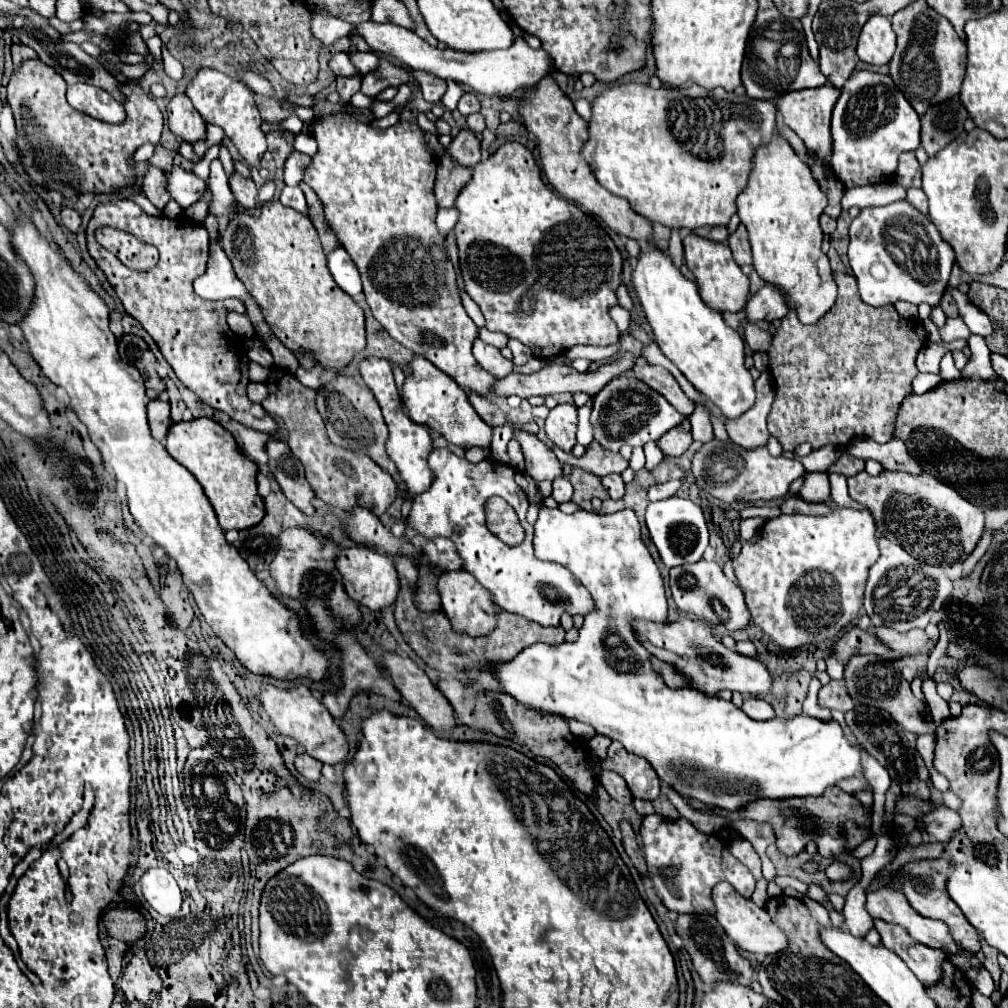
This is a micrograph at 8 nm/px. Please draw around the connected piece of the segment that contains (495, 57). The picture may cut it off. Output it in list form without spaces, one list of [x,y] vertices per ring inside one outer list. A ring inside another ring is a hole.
[[[364,22],[358,24],[354,34],[362,36],[366,44],[378,52],[392,56],[404,64],[408,64],[412,70],[420,70],[426,74],[434,74],[442,80],[454,80],[460,86],[472,88],[478,94],[484,96],[512,96],[518,88],[536,84],[544,74],[552,72],[552,60],[544,50],[532,50],[522,36],[514,40],[510,48],[504,50],[482,50],[482,52],[462,52],[454,48],[434,48],[428,42],[424,42],[420,36],[416,36],[412,30],[406,30],[396,24],[376,24],[376,22]]]

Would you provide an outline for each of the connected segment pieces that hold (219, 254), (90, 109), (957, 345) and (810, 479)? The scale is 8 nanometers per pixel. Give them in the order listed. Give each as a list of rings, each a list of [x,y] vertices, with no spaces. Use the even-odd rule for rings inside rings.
[[[208,214],[202,224],[204,224],[204,228],[210,234],[210,258],[208,258],[208,270],[200,278],[194,280],[196,294],[200,298],[204,298],[204,300],[226,300],[226,298],[240,298],[240,300],[244,300],[248,318],[254,320],[254,326],[264,336],[266,332],[270,332],[270,328],[260,318],[260,310],[258,310],[254,298],[248,294],[246,286],[238,280],[238,276],[234,276],[232,264],[230,264],[228,256],[224,254],[224,250],[220,248],[218,240],[216,240],[218,220]]]
[[[74,84],[68,86],[68,102],[72,108],[94,116],[102,122],[122,124],[126,120],[126,110],[120,102],[116,102],[106,90],[90,86],[90,84]]]
[[[964,340],[941,344],[927,342],[918,353],[916,366],[919,372],[939,374],[943,355],[947,351],[963,350],[966,345]]]
[[[812,472],[804,476],[804,486],[800,488],[798,496],[806,502],[828,502],[830,498],[830,484],[828,474]]]

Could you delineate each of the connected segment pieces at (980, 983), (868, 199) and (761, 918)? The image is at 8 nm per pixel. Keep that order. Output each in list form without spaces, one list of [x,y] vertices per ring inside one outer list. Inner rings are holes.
[[[968,966],[964,974],[966,974],[966,978],[968,978],[984,996],[990,996],[990,994],[992,994],[992,990],[994,990],[994,980],[992,980],[992,976],[988,974],[986,968],[972,968],[972,966]]]
[[[896,182],[848,188],[842,198],[842,208],[848,210],[852,206],[856,206],[856,208],[882,206],[882,204],[890,204],[894,200],[904,200],[904,196],[906,196],[906,188],[898,186]]]
[[[720,882],[718,886],[714,886],[714,890],[712,890],[712,902],[716,906],[716,920],[718,920],[718,924],[726,930],[726,934],[742,950],[758,952],[758,954],[772,954],[772,952],[778,952],[778,950],[786,948],[788,940],[786,940],[784,932],[770,920],[768,912],[764,908],[756,906],[752,900],[742,898],[734,890],[734,886],[730,886],[728,882]]]

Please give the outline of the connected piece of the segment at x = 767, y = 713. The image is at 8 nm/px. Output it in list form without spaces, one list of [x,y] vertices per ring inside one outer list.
[[[744,696],[744,704],[742,710],[754,718],[754,720],[766,720],[766,718],[774,718],[774,710],[766,700],[754,698],[754,696]]]

